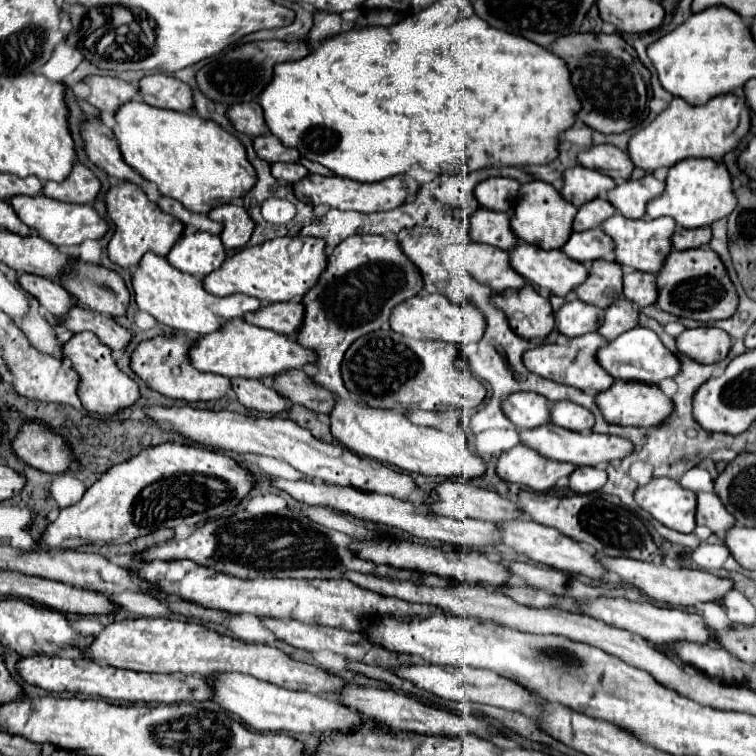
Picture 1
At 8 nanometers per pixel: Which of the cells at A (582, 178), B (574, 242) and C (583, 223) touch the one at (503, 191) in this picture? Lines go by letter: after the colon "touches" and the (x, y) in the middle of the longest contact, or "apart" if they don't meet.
A: apart
B: apart
C: apart

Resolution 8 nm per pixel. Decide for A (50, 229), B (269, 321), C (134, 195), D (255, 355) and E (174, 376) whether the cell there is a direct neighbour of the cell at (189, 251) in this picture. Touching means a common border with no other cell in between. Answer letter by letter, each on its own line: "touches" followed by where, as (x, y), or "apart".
A: apart
B: apart
C: touches (174, 242)
D: apart
E: apart

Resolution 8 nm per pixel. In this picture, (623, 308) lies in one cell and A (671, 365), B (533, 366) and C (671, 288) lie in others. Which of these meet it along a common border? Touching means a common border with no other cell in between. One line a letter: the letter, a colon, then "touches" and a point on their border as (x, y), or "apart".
A: touches (621, 333)
B: touches (601, 335)
C: apart

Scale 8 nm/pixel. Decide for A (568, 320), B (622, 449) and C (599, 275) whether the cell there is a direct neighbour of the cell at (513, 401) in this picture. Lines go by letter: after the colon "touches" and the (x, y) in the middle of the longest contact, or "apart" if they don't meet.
A: apart
B: touches (534, 427)
C: apart

